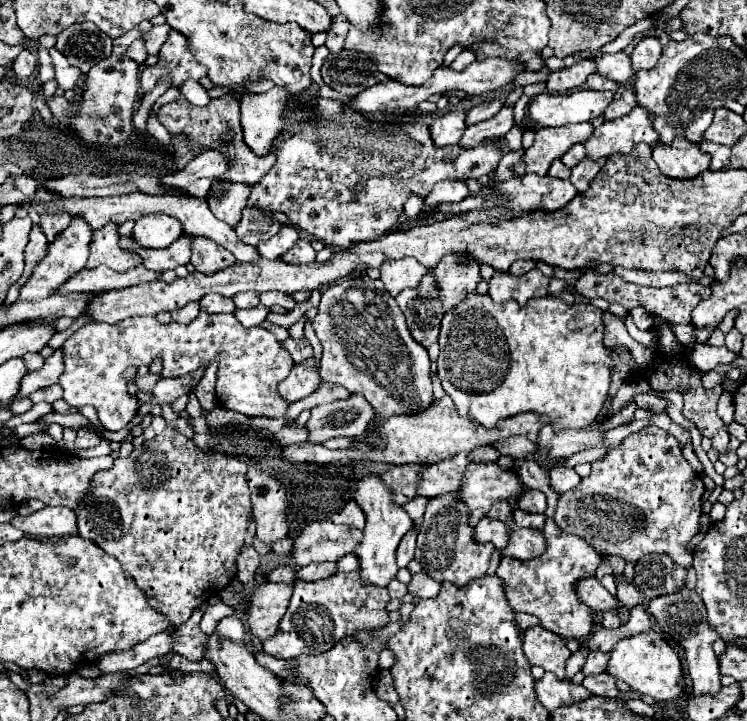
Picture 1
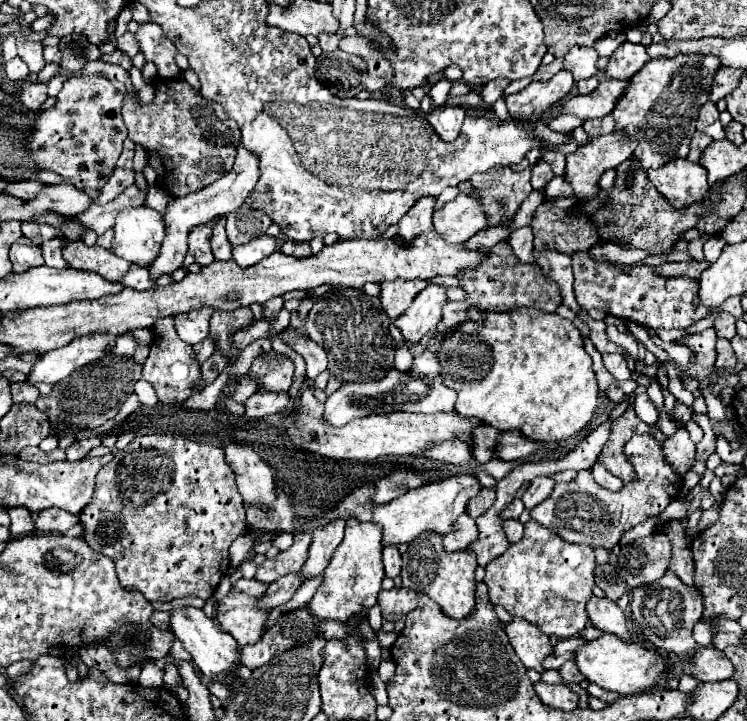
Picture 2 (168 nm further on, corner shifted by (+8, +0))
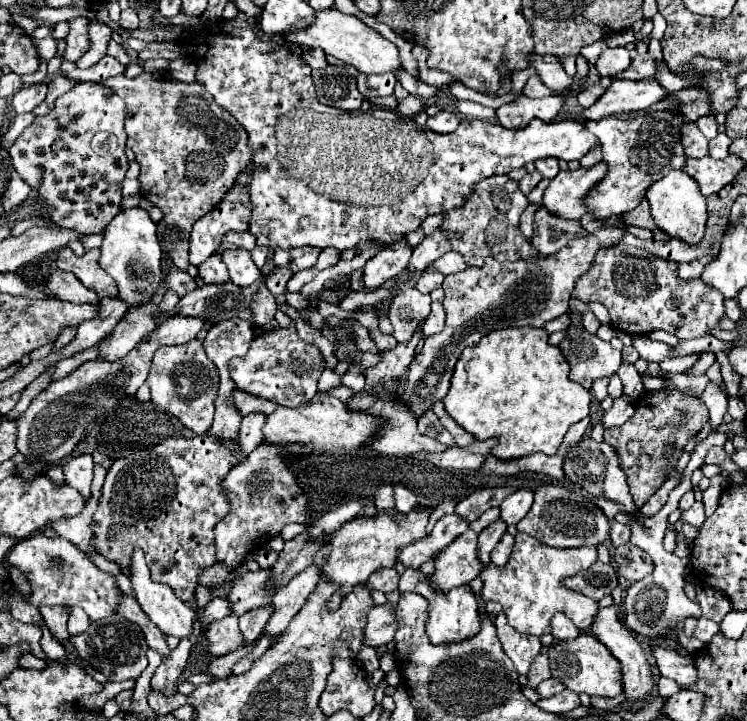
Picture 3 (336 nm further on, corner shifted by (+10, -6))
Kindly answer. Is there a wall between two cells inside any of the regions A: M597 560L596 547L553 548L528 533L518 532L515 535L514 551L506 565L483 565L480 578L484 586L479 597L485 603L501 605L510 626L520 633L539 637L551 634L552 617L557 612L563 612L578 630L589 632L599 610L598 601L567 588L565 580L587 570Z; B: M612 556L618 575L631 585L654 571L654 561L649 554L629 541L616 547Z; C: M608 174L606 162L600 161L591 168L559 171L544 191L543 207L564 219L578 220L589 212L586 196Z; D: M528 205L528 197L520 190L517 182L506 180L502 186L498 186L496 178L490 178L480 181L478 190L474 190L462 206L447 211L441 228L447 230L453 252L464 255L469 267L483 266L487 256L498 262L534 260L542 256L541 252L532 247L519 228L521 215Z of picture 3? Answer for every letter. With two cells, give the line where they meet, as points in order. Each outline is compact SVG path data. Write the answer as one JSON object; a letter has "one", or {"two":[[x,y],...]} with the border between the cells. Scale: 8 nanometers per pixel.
{"A":"one","B":"one","C":"one","D":"one"}

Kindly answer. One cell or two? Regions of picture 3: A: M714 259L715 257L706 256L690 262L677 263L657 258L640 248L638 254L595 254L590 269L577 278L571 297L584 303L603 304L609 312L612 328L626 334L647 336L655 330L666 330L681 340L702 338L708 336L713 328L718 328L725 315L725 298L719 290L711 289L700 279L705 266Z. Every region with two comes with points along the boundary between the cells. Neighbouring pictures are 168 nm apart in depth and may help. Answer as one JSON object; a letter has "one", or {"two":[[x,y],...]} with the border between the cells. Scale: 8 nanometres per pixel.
{"A":{"two":[[678,263],[676,273],[679,277],[684,279],[699,278]]}}

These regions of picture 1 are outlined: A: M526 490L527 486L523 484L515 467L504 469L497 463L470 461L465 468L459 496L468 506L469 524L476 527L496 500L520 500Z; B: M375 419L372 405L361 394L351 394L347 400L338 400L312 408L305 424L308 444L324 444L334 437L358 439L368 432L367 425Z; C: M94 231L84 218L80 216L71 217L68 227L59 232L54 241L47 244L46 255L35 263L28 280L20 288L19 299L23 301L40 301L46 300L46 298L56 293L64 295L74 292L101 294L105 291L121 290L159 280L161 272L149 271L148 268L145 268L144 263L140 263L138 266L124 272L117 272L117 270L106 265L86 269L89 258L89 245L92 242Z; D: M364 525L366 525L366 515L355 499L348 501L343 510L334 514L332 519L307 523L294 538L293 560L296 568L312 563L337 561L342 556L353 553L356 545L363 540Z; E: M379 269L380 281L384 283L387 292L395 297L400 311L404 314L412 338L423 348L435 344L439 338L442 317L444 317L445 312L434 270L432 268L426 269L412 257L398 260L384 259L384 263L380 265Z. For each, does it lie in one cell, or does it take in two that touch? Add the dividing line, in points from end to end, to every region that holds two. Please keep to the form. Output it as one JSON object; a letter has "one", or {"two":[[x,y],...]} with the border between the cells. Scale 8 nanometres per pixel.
{"A":"one","B":"one","C":{"two":[[84,268],[69,278],[58,289],[59,292]]},"D":{"two":[[330,520],[335,523],[358,527],[362,530]]},"E":{"two":[[427,269],[414,287],[404,288],[394,296]]}}

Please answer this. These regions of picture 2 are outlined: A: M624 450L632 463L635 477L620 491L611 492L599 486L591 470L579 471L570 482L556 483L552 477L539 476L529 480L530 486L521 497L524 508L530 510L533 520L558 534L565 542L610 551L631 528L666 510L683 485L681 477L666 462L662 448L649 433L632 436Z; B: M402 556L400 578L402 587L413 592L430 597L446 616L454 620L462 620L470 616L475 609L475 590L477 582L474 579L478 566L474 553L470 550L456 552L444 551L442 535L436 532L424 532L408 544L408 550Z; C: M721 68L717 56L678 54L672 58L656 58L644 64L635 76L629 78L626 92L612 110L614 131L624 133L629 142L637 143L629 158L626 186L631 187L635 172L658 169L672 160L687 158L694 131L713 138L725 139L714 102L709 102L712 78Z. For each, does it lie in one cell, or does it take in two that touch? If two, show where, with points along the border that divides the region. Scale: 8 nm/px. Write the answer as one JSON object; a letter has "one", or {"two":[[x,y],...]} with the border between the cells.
{"A":{"two":[[557,483],[550,493],[530,510]]},"B":"one","C":{"two":[[708,101],[699,108],[696,120],[697,130]]}}

